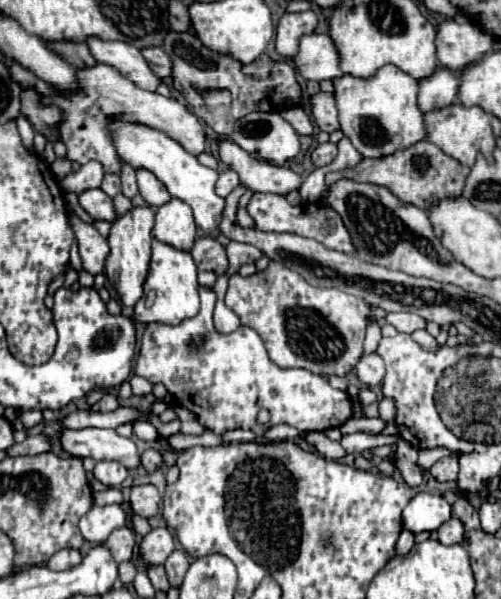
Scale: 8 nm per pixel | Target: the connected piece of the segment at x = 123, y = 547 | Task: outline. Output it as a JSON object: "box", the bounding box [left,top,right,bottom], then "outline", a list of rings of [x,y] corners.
{"box":[105,528,135,564],"outline":[[[119,528],[111,534],[111,538],[107,538],[105,546],[109,548],[109,552],[113,554],[115,562],[121,564],[121,562],[129,562],[133,558],[133,544],[135,544],[135,538],[133,538],[133,532],[129,528]]]}

